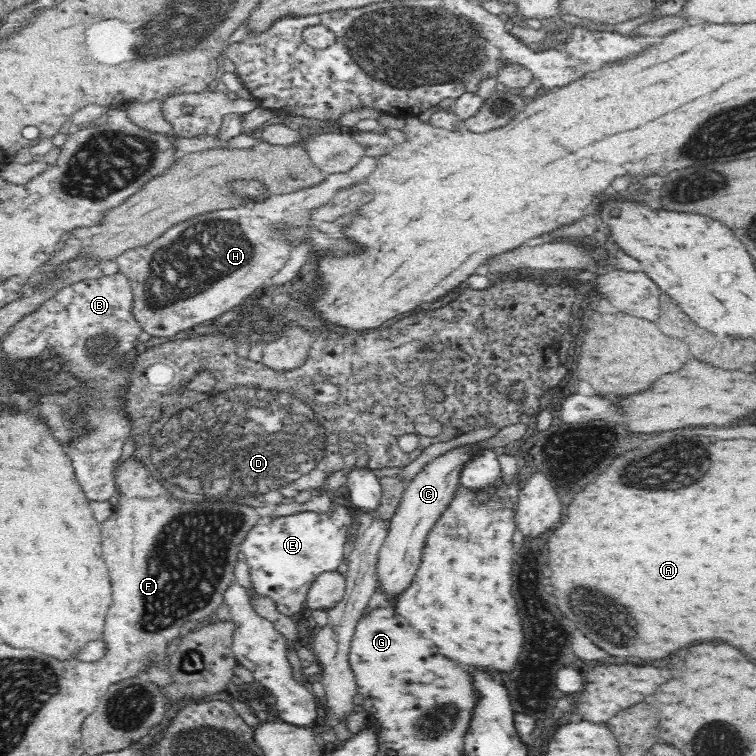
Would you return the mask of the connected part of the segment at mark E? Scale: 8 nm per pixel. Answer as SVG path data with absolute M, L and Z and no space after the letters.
M342 502L322 513L298 512L249 528L239 544L239 552L244 554L249 566L251 600L270 599L284 616L305 611L308 591L317 576L338 571L338 566L344 564L344 546L348 542L348 533L355 528L355 513L349 503Z

